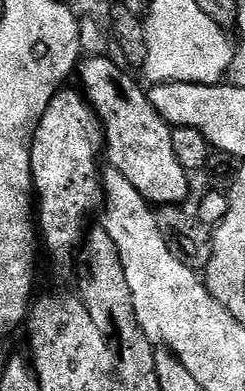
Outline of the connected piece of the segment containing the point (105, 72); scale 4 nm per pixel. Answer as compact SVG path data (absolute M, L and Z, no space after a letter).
M108 55L91 56L79 68L80 87L93 107L103 133L103 156L109 159L108 167L119 170L119 174L123 174L123 178L127 178L127 182L131 182L149 204L184 205L189 196L191 176L175 158L172 146L174 129L159 115L155 106L151 106L146 89L141 89L128 76L128 71L121 72L122 65L116 59L109 59Z

